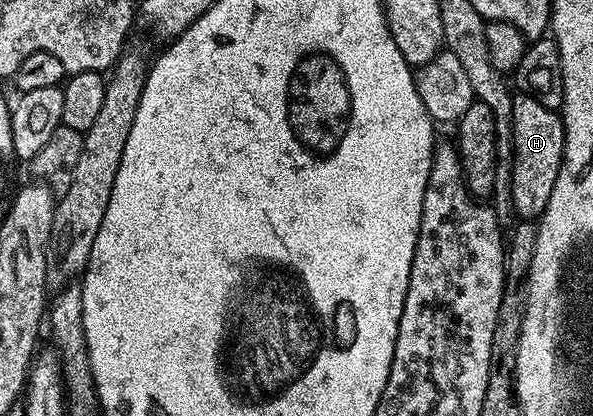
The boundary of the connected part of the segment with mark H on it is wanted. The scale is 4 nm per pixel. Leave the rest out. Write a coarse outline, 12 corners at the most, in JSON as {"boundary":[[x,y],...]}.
{"boundary":[[512,96],[512,209],[536,221],[564,156],[564,120]]}

